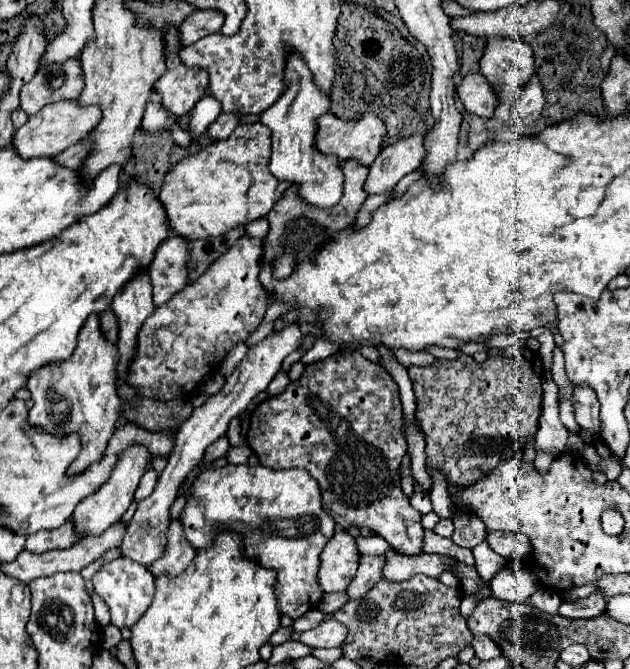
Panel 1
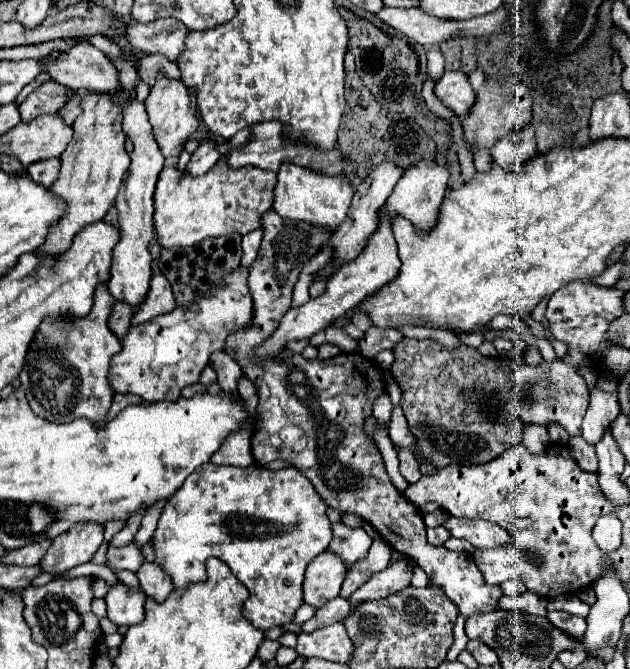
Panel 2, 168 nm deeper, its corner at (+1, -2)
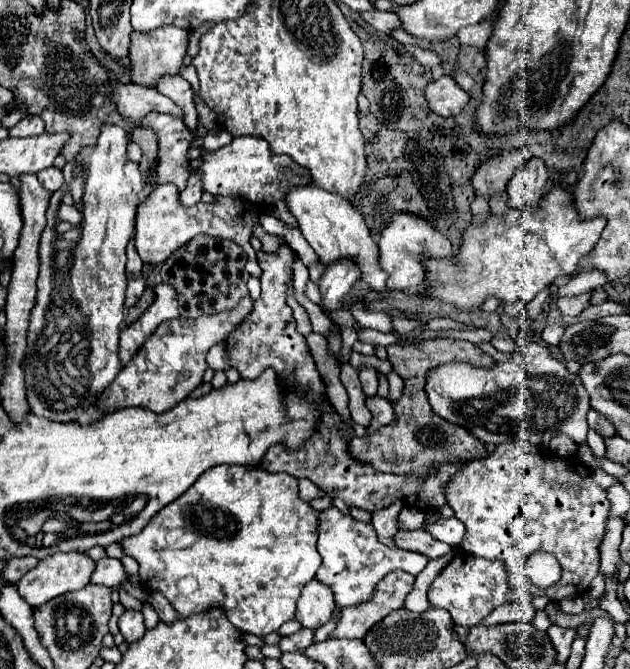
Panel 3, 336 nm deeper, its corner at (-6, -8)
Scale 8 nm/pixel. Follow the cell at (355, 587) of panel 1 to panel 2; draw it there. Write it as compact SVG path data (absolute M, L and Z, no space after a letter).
M333 598L329 600L323 608L319 608L315 612L315 616L303 624L303 632L313 632L313 630L319 630L319 628L325 628L329 624L335 624L335 622L341 622L349 616L351 612L351 602L347 598Z

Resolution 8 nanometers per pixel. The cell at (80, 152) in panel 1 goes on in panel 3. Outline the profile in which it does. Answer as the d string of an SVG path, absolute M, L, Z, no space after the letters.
M46 168L46 170L42 170L40 174L38 174L38 180L40 180L40 184L52 194L52 192L56 192L60 186L62 186L62 182L64 182L64 176L62 176L62 170L58 170L58 168Z

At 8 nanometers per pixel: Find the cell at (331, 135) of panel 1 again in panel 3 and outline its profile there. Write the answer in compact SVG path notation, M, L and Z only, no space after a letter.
M240 136L232 144L222 146L212 152L202 154L202 164L198 168L188 166L190 174L200 174L204 192L214 196L242 196L254 204L268 206L272 202L284 200L284 196L302 184L308 184L310 176L304 168L294 164L288 156L276 156L270 152L266 140Z

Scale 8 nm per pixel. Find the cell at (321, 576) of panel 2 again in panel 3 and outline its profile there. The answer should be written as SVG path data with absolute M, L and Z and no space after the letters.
M312 580L310 586L304 586L298 598L296 620L302 624L302 628L316 630L330 620L334 610L336 610L336 604L330 588L318 580Z

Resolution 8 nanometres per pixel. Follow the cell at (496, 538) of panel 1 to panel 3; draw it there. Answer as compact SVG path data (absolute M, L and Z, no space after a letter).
M438 518L434 522L426 520L422 528L428 530L436 540L446 542L450 546L458 546L462 542L462 538L464 538L464 532L466 532L466 528L462 526L462 522L458 518L450 518L450 520Z

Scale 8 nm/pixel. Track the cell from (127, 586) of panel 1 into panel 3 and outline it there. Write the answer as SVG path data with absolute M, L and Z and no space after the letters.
M126 610L126 612L120 616L120 620L118 620L118 628L120 628L120 634L124 636L124 640L126 640L128 644L138 642L138 640L144 636L144 632L146 632L146 628L144 628L144 618L142 618L142 614L136 612L136 610Z

